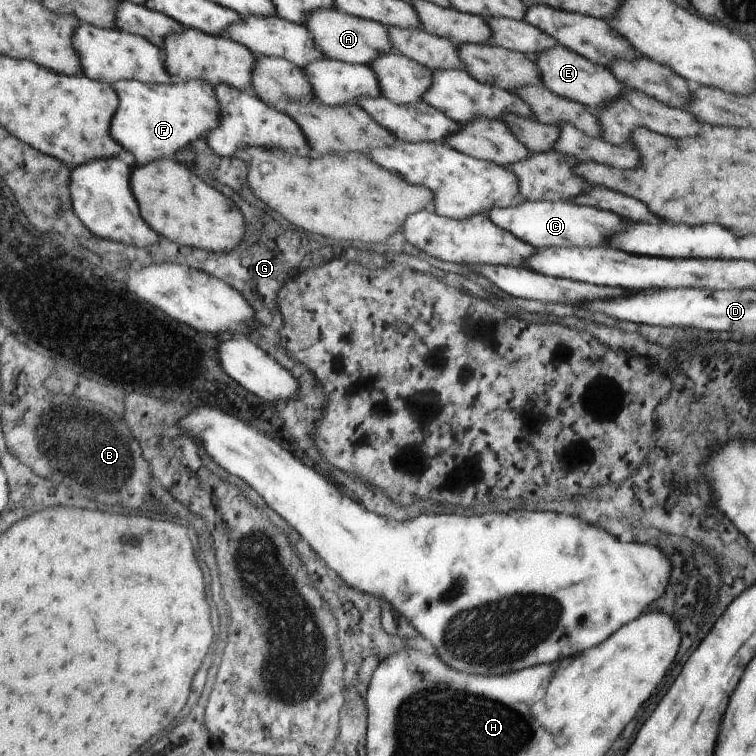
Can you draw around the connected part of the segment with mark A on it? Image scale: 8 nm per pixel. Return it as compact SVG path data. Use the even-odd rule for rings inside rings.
M334 7L313 11L304 24L315 46L328 59L368 65L383 53L394 51L389 42L388 28L374 20L362 19Z

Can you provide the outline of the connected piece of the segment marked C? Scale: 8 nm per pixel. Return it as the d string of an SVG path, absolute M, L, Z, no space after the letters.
M526 201L513 207L494 206L486 216L499 228L518 237L536 249L541 247L608 247L605 241L612 233L627 227L617 213L570 201Z

